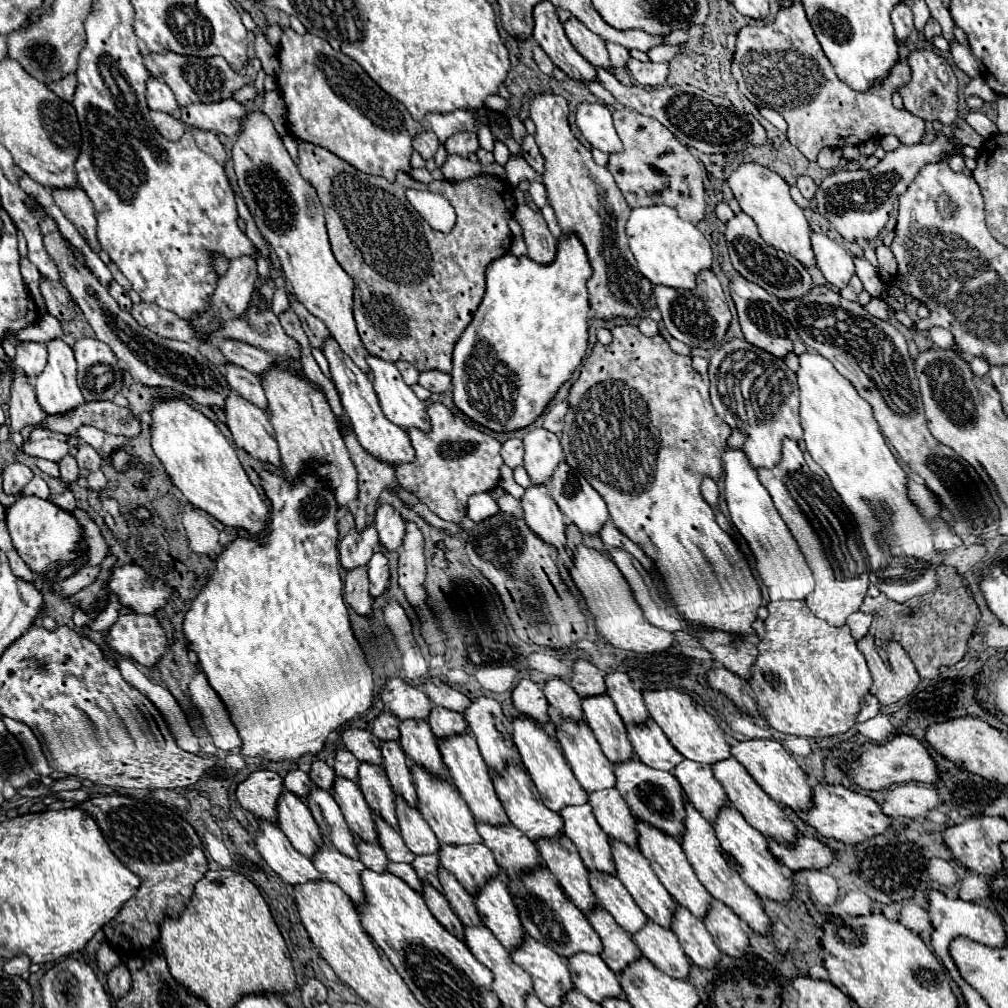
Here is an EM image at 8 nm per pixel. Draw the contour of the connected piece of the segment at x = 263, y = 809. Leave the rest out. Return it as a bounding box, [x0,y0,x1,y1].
[237,771,283,823]

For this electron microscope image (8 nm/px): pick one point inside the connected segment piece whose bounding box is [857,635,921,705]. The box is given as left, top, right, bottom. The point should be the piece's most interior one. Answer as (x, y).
(891, 684)

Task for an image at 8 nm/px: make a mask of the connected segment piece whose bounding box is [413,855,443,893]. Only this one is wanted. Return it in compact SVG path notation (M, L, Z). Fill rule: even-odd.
M419 855L419 857L415 857L413 869L421 877L421 881L433 885L437 891L443 893L439 877L437 877L437 869L439 869L439 857L437 855Z

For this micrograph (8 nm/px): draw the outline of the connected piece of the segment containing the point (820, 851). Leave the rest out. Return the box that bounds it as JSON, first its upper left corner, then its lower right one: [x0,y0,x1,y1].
[769,837,833,871]

